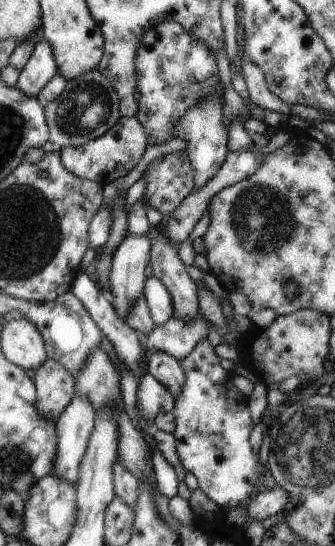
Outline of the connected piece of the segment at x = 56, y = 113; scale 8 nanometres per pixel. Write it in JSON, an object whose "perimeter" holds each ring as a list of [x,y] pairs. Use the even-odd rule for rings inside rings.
{"perimeter":[[[98,68],[66,81],[66,87],[59,97],[55,101],[49,101],[43,111],[49,129],[48,141],[58,148],[77,147],[103,135],[117,123],[120,116],[117,94]]]}

